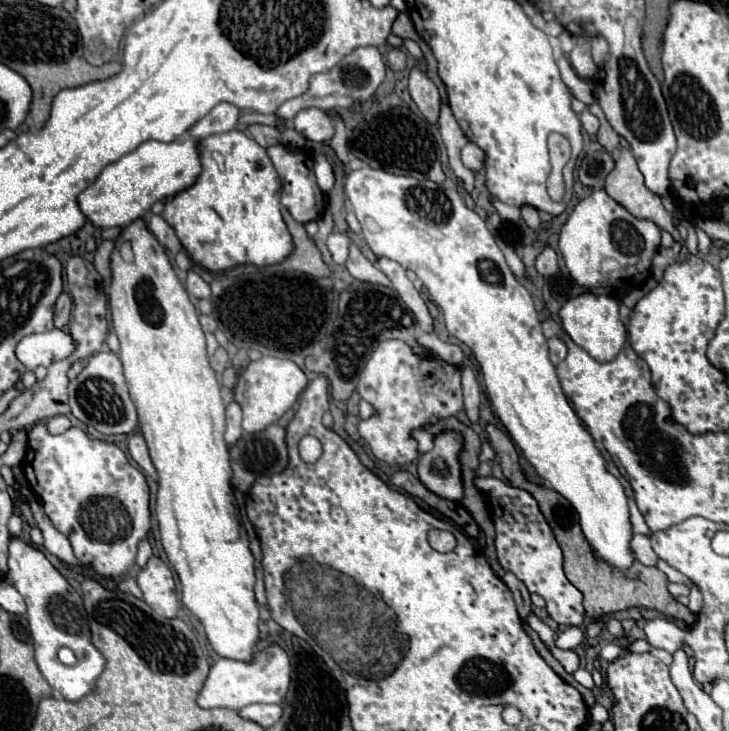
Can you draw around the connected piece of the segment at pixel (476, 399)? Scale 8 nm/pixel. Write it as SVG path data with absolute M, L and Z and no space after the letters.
M462 367L462 389L464 389L464 409L470 421L478 421L478 405L480 405L480 385L470 367Z

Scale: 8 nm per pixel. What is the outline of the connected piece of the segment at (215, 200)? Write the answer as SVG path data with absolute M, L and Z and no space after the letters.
M234 129L228 133L210 135L204 141L200 141L200 161L202 161L202 175L196 181L196 185L188 187L186 191L170 199L162 211L162 217L166 219L166 223L172 225L190 259L206 271L222 273L226 269L244 263L264 267L282 263L286 257L290 257L290 249L294 249L294 245L290 241L286 223L280 215L282 181L266 149L260 147L246 133Z

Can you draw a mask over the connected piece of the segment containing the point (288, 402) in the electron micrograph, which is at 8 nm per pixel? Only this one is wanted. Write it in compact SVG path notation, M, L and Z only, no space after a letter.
M262 357L252 361L238 377L234 387L234 399L244 411L242 427L248 433L258 433L270 425L274 425L298 399L302 389L306 387L308 379L302 369L290 359L276 359L276 357Z

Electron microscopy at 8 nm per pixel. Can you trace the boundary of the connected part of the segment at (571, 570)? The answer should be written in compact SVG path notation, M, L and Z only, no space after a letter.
M488 423L486 425L486 433L488 433L488 439L490 439L494 451L500 457L502 471L504 471L504 477L508 479L508 483L514 485L514 487L518 487L518 489L528 491L538 501L540 511L546 517L546 521L548 521L548 525L550 525L550 529L552 529L552 533L554 533L560 549L564 553L564 573L566 573L568 581L584 595L586 617L600 619L602 615L616 613L616 611L622 611L622 609L628 609L628 607L646 607L646 609L660 611L666 617L682 619L688 625L692 625L696 621L696 619L684 619L684 605L680 605L670 595L670 591L668 591L668 579L666 579L666 575L658 567L646 567L646 565L642 565L642 563L636 561L632 565L632 569L620 571L620 569L612 569L604 561L596 559L594 557L594 551L590 549L590 543L582 535L582 529L580 529L580 523L578 523L578 513L574 511L574 507L560 493L526 481L526 477L522 475L520 465L516 461L516 447L512 447L510 437L502 429L498 429L496 425Z

